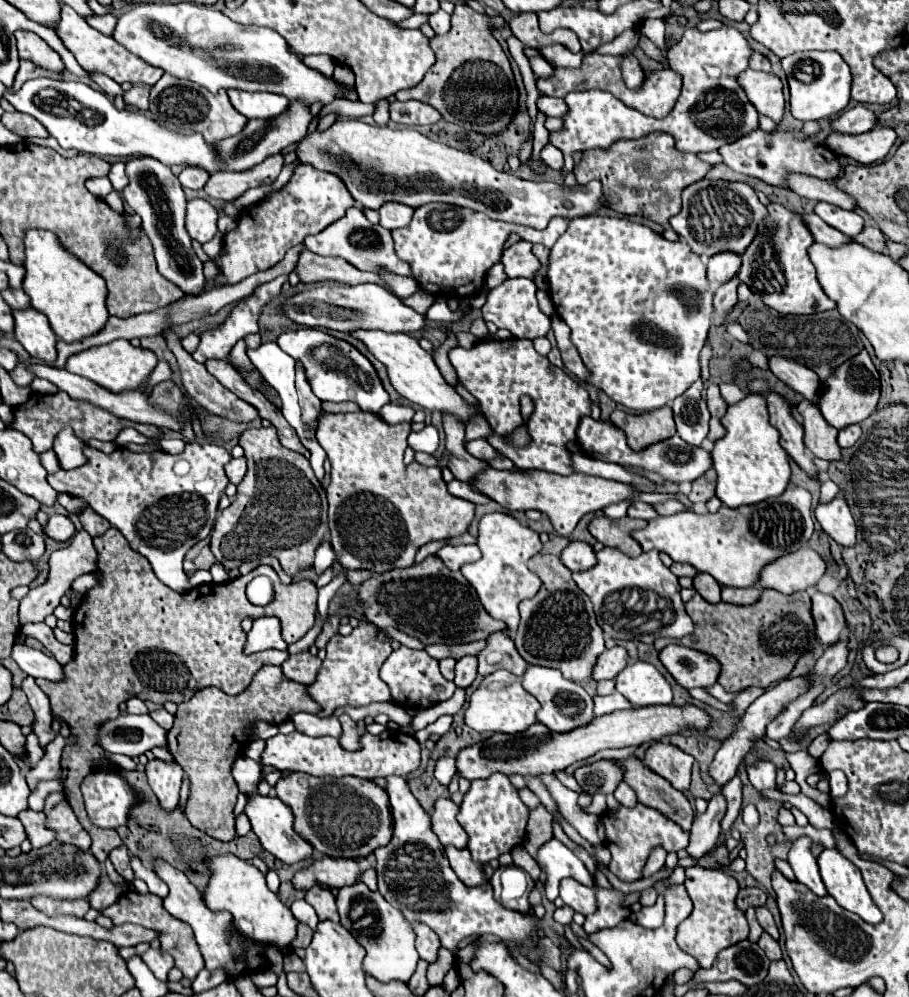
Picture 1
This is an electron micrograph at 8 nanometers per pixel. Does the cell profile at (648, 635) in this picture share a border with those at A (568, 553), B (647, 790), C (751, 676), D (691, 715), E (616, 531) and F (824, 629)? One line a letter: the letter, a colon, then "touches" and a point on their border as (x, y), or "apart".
A: touches (590, 567)
B: apart
C: touches (691, 621)
D: apart
E: touches (623, 552)
F: apart

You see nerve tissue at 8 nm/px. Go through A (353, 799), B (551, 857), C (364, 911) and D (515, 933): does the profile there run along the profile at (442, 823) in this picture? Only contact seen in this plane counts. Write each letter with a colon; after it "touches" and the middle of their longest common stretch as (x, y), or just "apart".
A: apart
B: apart
C: apart
D: touches (434, 833)

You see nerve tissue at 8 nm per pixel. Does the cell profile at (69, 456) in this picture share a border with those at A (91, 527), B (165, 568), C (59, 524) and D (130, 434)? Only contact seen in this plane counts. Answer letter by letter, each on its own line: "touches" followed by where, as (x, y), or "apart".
A: apart
B: touches (80, 465)
C: apart
D: apart

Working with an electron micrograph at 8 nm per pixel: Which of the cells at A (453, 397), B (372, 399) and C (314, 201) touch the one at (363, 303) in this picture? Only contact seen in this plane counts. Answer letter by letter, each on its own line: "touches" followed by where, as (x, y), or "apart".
A: touches (380, 329)
B: touches (314, 327)
C: apart

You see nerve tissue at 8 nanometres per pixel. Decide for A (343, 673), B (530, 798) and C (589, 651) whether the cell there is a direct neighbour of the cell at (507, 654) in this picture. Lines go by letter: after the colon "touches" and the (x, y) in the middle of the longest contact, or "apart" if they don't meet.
A: apart
B: apart
C: touches (518, 651)

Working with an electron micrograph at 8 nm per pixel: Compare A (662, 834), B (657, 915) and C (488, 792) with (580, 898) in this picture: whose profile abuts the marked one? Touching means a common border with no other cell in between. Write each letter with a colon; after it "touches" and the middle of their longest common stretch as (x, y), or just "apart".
A: apart
B: apart
C: apart

